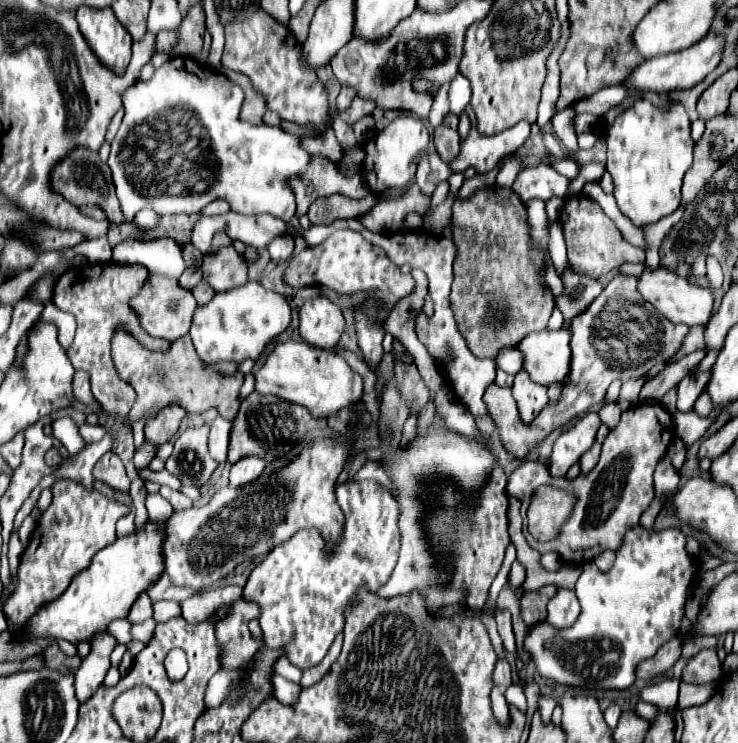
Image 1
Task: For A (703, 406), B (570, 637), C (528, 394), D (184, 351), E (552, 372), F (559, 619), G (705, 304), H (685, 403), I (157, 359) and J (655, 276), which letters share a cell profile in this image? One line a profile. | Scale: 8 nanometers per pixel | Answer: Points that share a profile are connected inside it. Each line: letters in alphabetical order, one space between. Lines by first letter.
A
B
C
D I
E
F
G J
H

